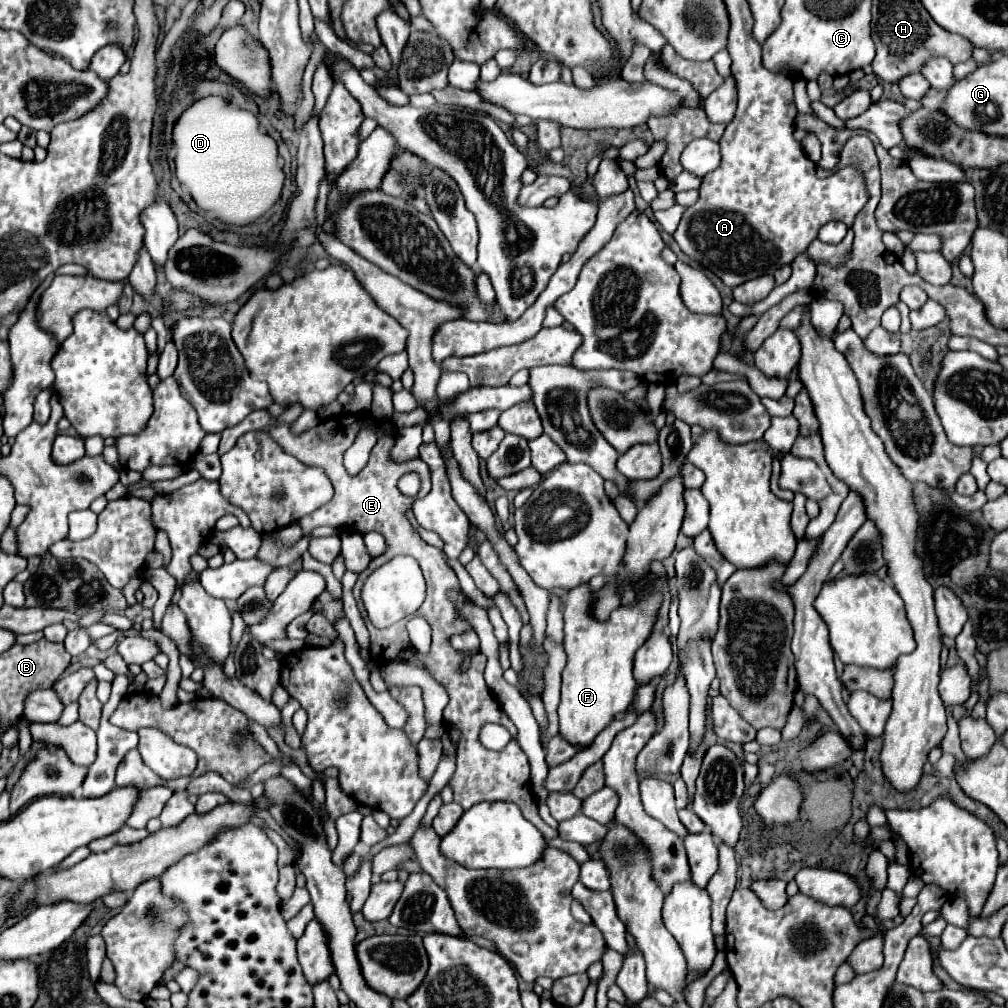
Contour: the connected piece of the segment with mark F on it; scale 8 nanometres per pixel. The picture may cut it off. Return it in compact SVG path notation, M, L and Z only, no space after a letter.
M587 584L569 590L565 598L565 652L567 666L563 670L561 704L559 704L559 736L573 746L589 748L595 736L607 728L615 714L625 712L633 702L637 682L633 678L633 656L649 638L655 614L661 606L661 594L643 594L633 606L613 610L607 622L591 616L593 594Z

